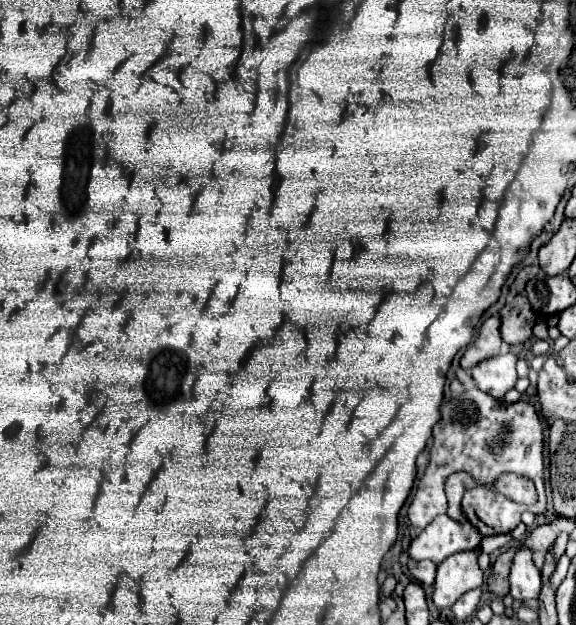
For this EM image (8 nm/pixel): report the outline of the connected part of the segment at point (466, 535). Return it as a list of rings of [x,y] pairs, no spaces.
[[[436,516],[410,544],[408,554],[414,560],[432,560],[440,564],[462,550],[476,550],[482,534],[470,522],[456,522],[450,516]]]

